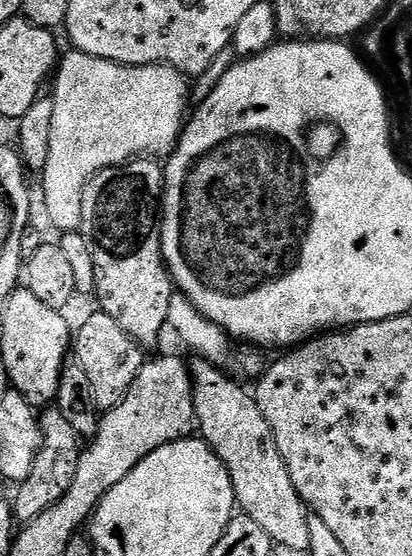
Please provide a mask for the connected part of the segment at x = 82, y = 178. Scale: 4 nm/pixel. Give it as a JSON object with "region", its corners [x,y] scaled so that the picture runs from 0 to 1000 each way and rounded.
{"region":[[[167,92],[167,97],[146,104],[143,115],[133,126],[133,144],[126,147],[129,162],[124,173],[131,182],[131,198],[126,201],[124,219],[124,272],[119,284],[104,306],[109,320],[100,326],[100,340],[109,345],[109,383],[119,388],[124,403],[148,419],[175,419],[194,414],[197,388],[201,387],[201,344],[206,331],[226,320],[240,308],[252,304],[274,304],[282,297],[299,297],[306,290],[340,284],[345,279],[408,279],[420,273],[420,266],[430,261],[430,250],[439,243],[444,219],[454,210],[454,196],[449,203],[449,180],[461,180],[464,160],[454,151],[454,140],[447,131],[420,124],[413,117],[291,117],[277,110],[260,106],[240,106],[223,103],[209,95],[189,95]]]}

